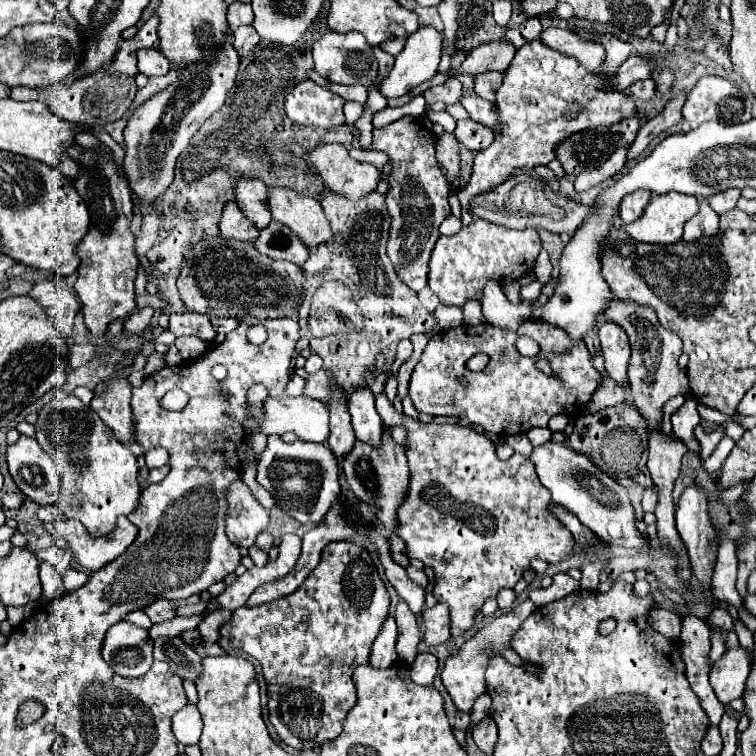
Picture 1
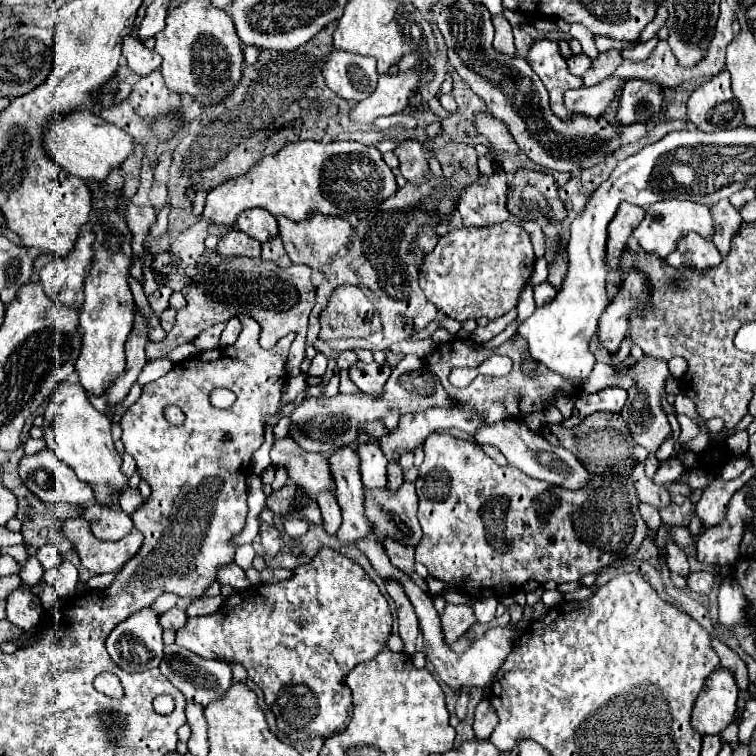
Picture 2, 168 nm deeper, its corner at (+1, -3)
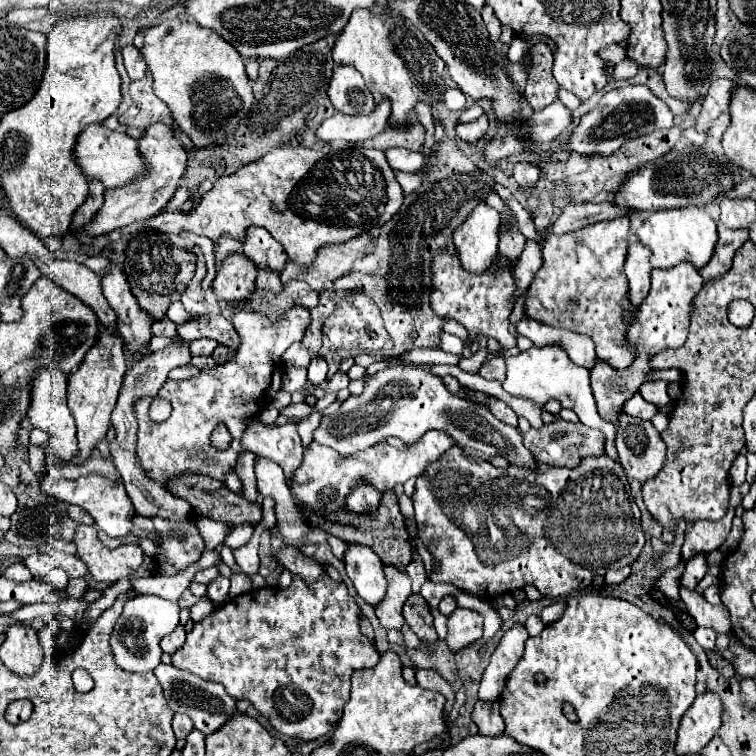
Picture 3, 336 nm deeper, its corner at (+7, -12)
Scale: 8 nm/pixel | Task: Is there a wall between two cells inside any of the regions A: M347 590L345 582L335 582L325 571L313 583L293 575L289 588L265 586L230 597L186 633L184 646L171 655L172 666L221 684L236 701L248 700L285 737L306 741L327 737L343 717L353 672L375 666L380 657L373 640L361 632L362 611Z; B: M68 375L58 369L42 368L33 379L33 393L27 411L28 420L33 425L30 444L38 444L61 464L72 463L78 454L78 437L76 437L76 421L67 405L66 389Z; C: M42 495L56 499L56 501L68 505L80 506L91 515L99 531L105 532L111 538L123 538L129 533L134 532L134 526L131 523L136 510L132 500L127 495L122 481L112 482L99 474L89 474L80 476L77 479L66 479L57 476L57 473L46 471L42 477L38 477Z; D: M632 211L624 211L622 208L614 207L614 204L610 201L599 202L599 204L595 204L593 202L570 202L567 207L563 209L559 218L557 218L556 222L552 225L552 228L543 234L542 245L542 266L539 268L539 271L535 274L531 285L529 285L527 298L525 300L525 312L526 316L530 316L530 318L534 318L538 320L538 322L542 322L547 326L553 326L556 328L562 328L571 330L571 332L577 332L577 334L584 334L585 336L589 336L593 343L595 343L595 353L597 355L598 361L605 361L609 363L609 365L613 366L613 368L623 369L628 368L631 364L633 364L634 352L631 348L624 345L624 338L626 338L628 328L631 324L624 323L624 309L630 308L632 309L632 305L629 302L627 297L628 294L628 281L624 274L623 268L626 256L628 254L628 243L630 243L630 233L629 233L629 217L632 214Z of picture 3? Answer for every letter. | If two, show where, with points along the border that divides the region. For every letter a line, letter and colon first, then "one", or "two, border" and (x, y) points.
A: one
B: two, border (34, 427), (39, 427), (45, 432), (49, 451)
C: one
D: two, border (629, 215), (616, 215), (611, 219), (602, 219), (584, 228), (566, 233), (547, 231)

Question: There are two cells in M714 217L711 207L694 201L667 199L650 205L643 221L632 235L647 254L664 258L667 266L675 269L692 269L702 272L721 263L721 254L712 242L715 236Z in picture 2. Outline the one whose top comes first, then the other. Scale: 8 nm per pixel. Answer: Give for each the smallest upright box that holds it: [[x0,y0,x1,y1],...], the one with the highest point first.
[[632,199,715,258],[664,232,721,272]]

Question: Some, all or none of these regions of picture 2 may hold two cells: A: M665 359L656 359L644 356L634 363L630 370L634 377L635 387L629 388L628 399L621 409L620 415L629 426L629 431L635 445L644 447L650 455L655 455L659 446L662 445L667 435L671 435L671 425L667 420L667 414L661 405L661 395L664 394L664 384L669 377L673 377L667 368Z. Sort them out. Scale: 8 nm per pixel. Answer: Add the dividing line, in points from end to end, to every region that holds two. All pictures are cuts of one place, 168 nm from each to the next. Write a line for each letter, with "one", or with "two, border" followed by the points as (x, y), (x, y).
A: one

